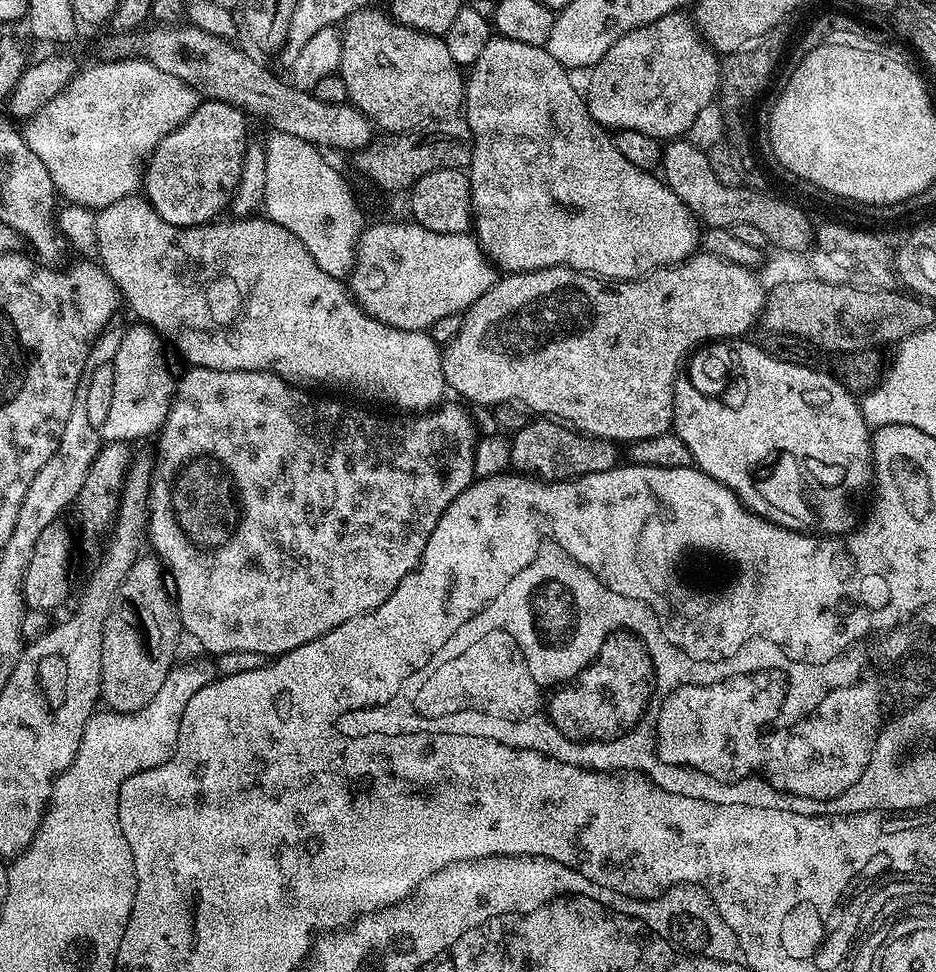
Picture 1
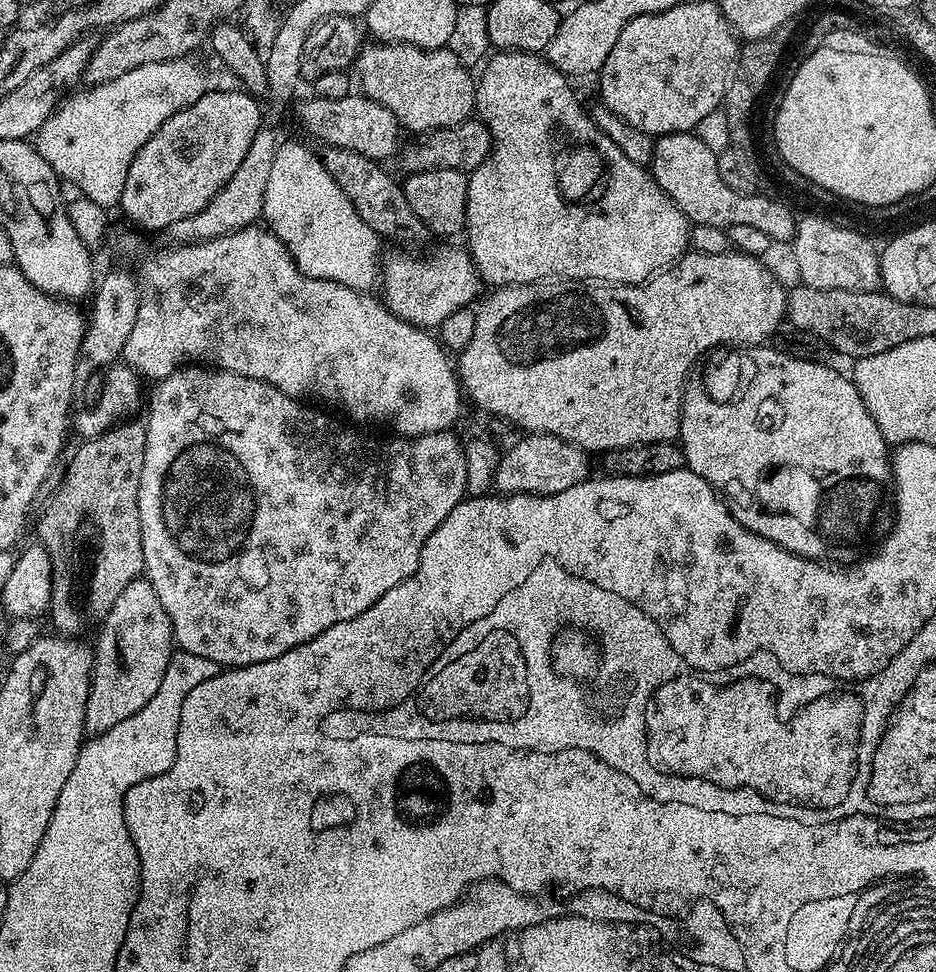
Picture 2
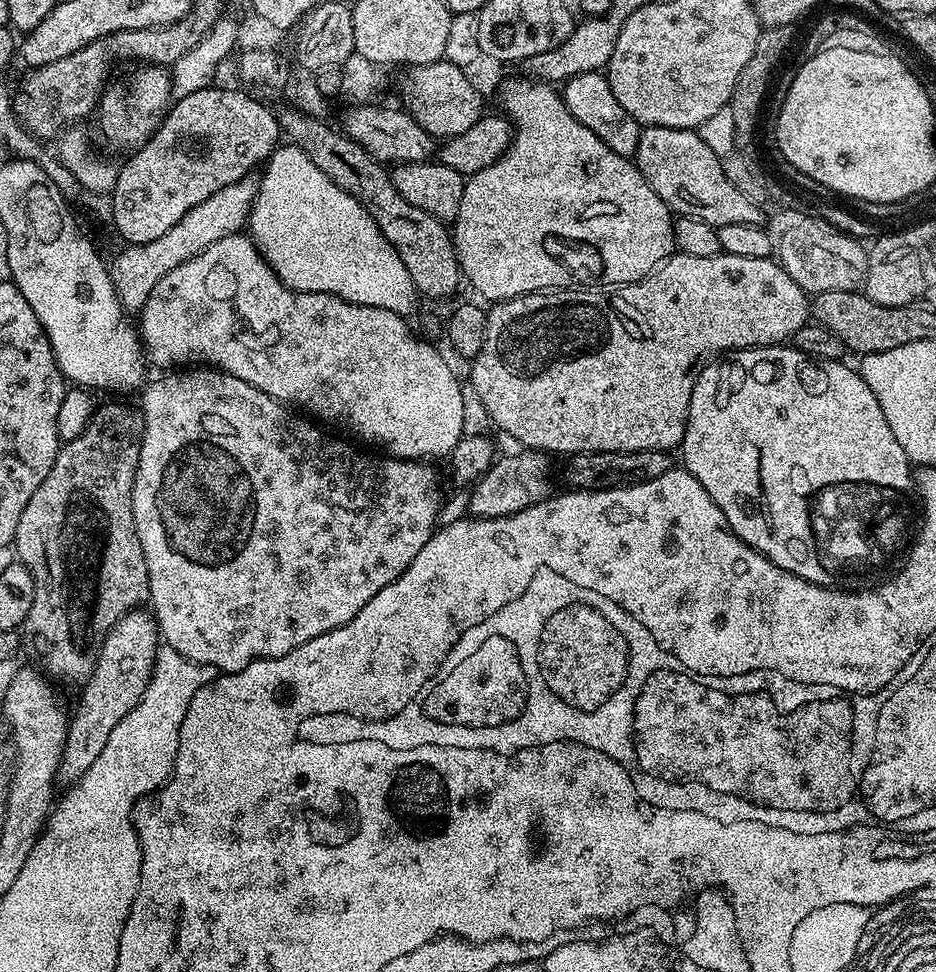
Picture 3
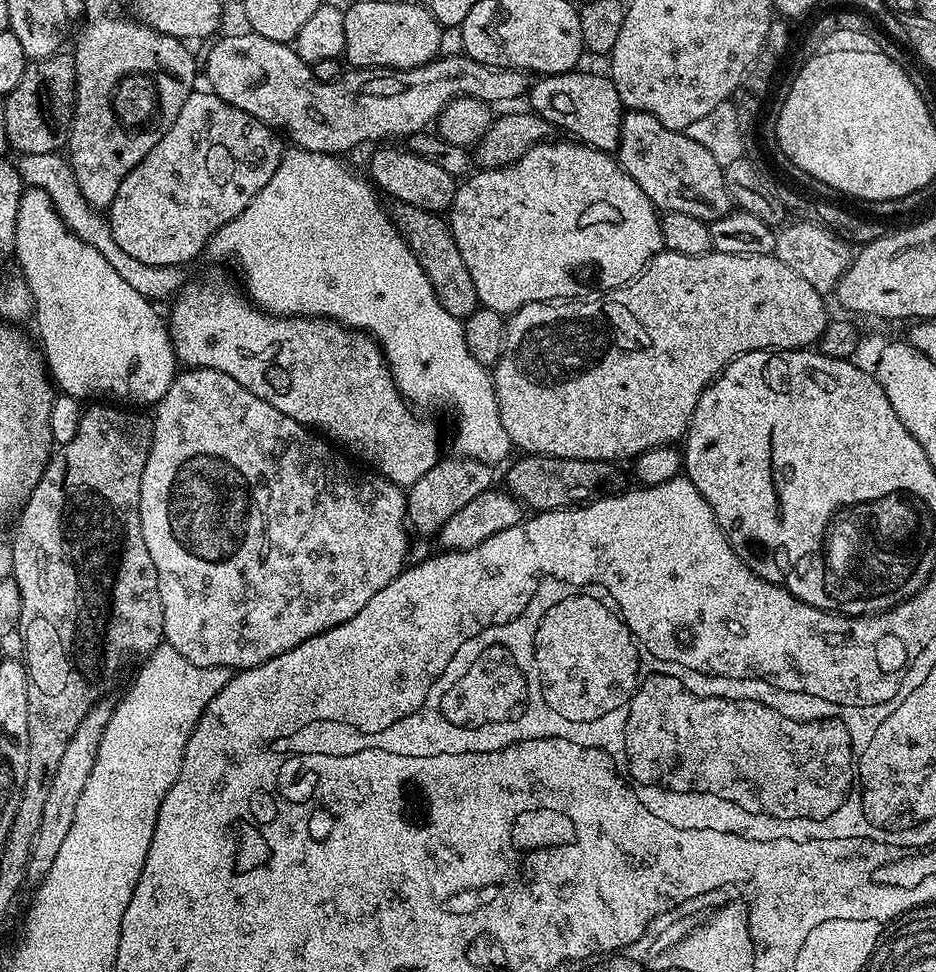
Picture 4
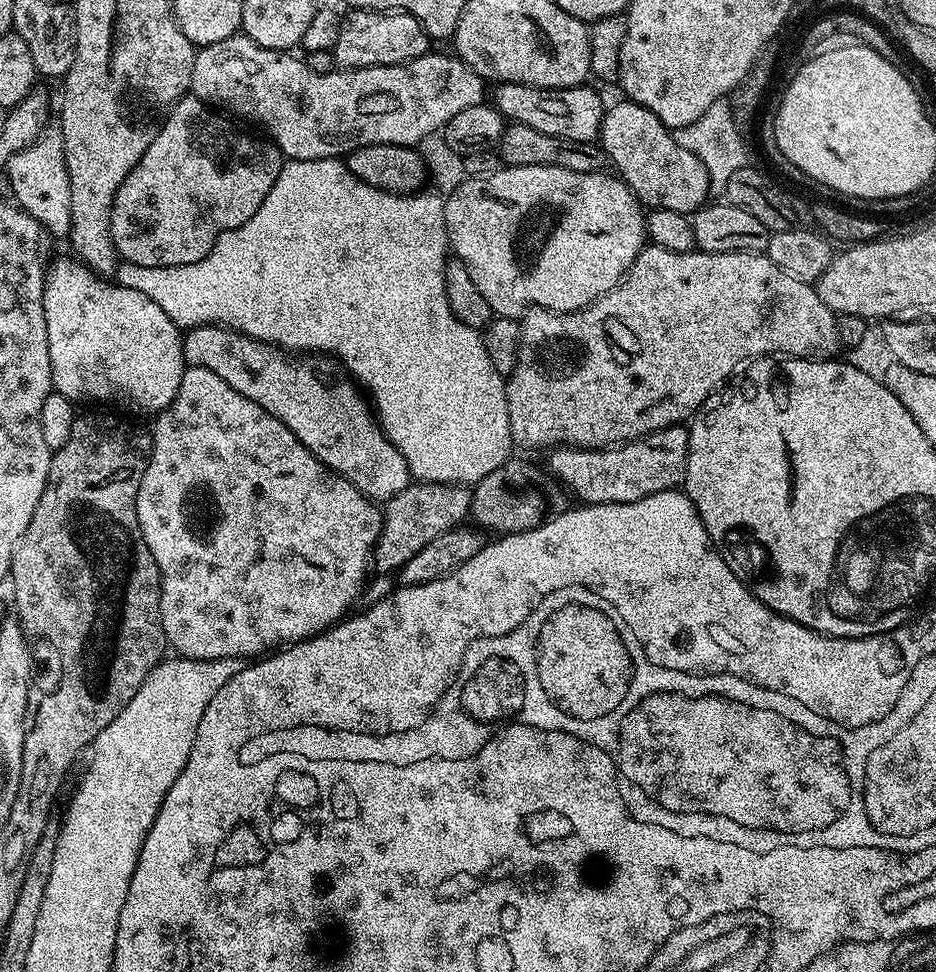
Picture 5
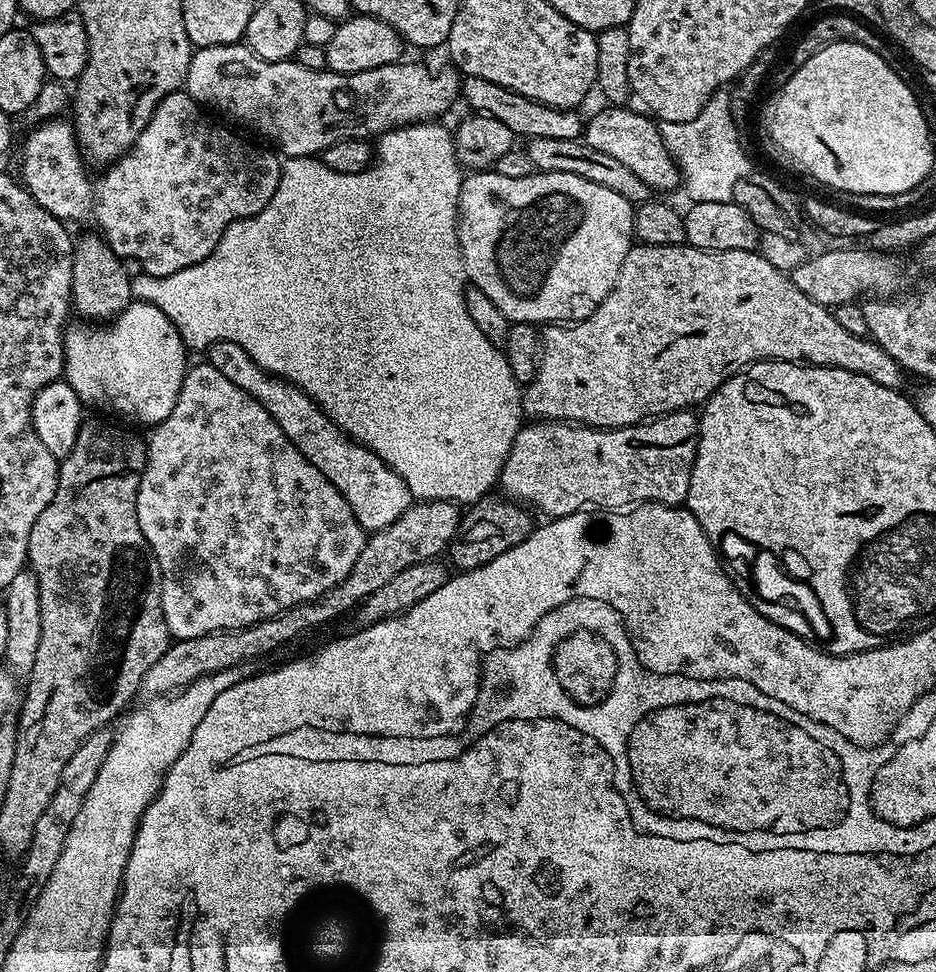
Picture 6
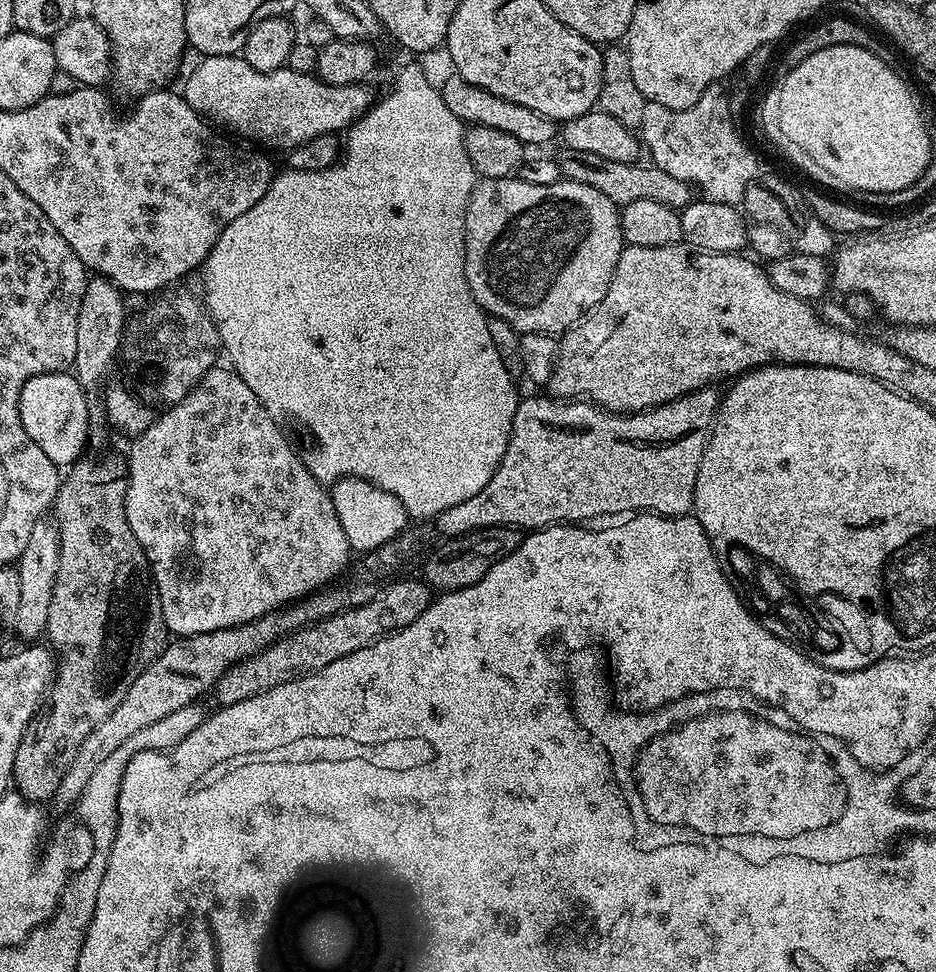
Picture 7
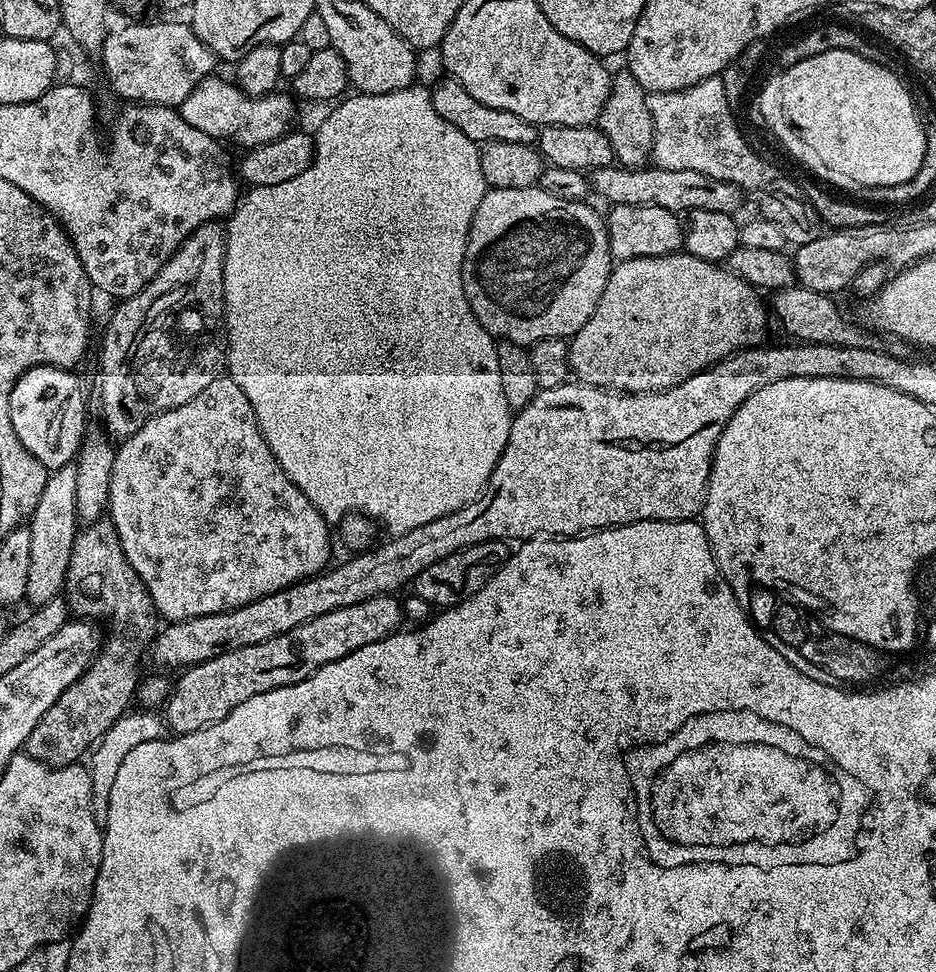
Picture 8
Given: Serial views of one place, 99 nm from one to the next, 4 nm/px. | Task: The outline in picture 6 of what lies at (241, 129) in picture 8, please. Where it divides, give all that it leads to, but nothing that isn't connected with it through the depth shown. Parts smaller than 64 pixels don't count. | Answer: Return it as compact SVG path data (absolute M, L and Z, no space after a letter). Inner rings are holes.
M243 43L223 44L193 51L184 88L205 109L217 108L277 144L272 146L285 157L315 157L334 146L334 142L379 138L403 124L435 121L458 100L462 76L455 67L431 72L424 64L404 63L378 66L358 74L319 72L306 70L295 59L263 60Z

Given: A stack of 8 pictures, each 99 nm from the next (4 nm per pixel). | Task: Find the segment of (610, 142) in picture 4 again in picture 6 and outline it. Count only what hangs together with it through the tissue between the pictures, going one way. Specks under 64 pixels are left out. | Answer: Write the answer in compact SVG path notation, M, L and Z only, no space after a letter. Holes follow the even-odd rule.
M464 76L462 80L462 100L469 104L473 113L490 118L498 118L505 126L510 126L513 137L527 138L570 138L581 139L585 121L580 120L580 112L571 108L551 108L542 102L534 102L522 94L514 94L514 90L506 90L506 86L498 86L498 82L486 82L486 78Z

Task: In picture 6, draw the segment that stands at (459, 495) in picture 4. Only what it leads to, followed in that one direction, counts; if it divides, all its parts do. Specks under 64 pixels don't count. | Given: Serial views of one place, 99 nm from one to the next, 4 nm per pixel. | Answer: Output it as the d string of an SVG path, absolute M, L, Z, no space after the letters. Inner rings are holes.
M449 500L414 502L390 526L369 535L358 561L354 564L354 570L339 586L316 600L296 604L282 615L263 620L254 626L232 629L228 632L214 632L171 643L162 658L158 658L146 672L141 691L152 698L171 695L186 685L193 684L199 677L233 668L242 661L267 657L266 654L288 643L295 636L330 622L348 610L353 611L363 603L364 598L384 586L406 566L439 557L440 552L443 553L449 547L460 524L461 515L459 507Z

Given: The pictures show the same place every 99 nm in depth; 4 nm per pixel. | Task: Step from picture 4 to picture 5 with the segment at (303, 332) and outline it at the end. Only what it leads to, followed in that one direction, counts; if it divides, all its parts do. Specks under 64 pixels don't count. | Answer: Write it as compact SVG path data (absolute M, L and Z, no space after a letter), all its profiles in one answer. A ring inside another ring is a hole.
M201 324L187 329L183 342L187 367L211 370L218 374L218 378L222 378L222 382L234 386L238 394L246 394L250 402L258 402L258 406L262 406L266 414L274 414L274 418L278 418L278 422L282 422L282 426L286 426L286 430L290 430L290 434L294 434L294 438L298 438L298 442L302 442L310 454L314 454L332 472L350 481L369 500L387 502L409 485L406 458L384 437L369 397L351 379L339 380L322 365L315 364L312 358L293 354L275 344L255 340L218 324Z

